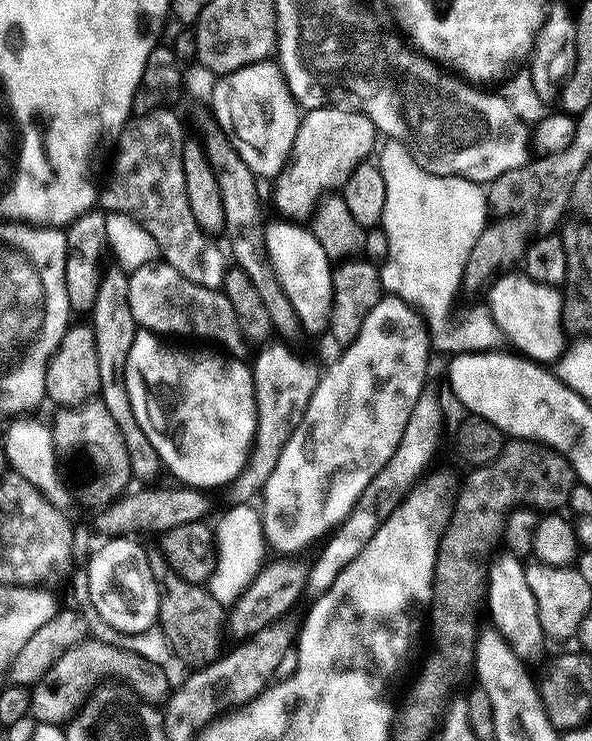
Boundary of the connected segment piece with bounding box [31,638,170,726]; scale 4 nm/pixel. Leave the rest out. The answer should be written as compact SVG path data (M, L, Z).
M86 638L70 650L62 653L46 670L46 674L37 684L31 685L33 717L41 724L67 725L68 721L80 711L82 705L105 682L119 682L131 688L138 701L160 706L168 700L168 676L147 655L131 647L119 648L116 644L107 644L104 640Z

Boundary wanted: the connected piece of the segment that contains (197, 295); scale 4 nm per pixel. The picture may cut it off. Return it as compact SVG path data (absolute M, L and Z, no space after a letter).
M163 262L147 264L130 273L127 281L133 318L137 325L145 329L169 328L176 332L179 328L185 328L196 336L209 336L212 340L220 340L234 332L236 319L228 299L219 291L190 282L182 273L174 270L174 266Z

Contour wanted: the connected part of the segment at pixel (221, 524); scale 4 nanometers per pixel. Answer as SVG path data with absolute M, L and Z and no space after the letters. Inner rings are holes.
M235 503L231 510L214 526L214 571L208 578L208 589L221 603L235 597L253 581L263 567L266 537L263 533L262 516L251 503Z

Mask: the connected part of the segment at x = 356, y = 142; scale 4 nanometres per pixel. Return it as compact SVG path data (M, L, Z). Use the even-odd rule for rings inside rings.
M312 108L308 113L303 113L297 126L296 140L292 146L296 154L296 168L312 168L312 172L304 172L304 176L312 176L312 180L300 180L300 176L296 176L296 184L312 184L312 192L328 194L343 189L349 174L372 148L371 122L364 114L353 114L340 108Z

